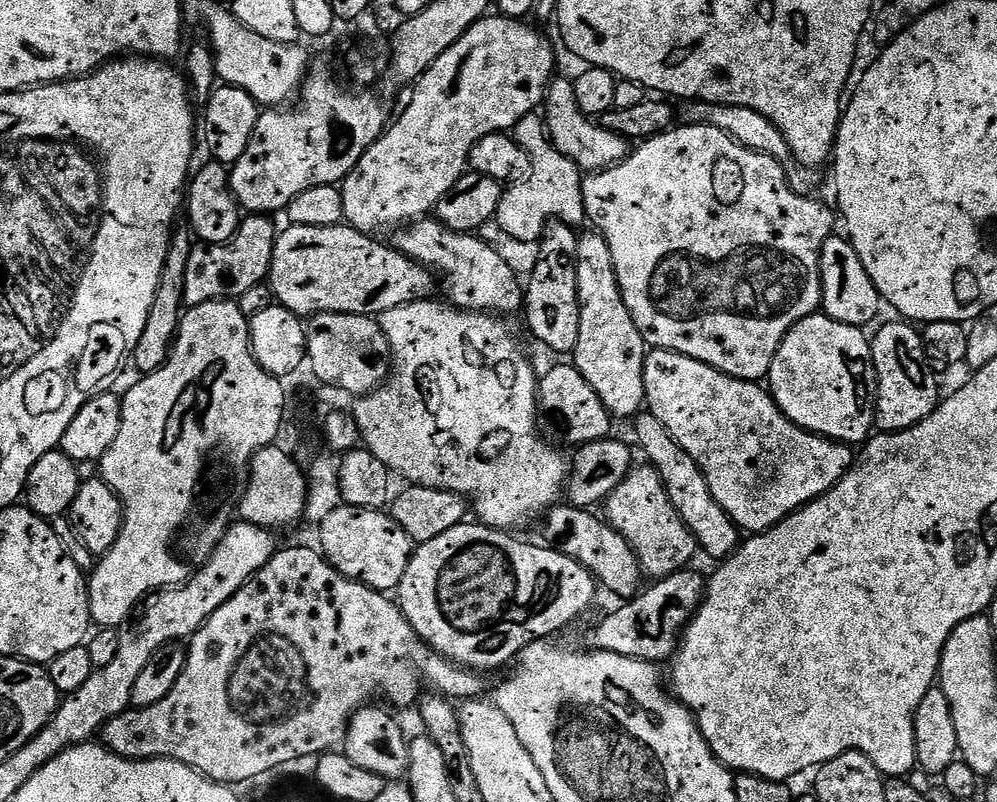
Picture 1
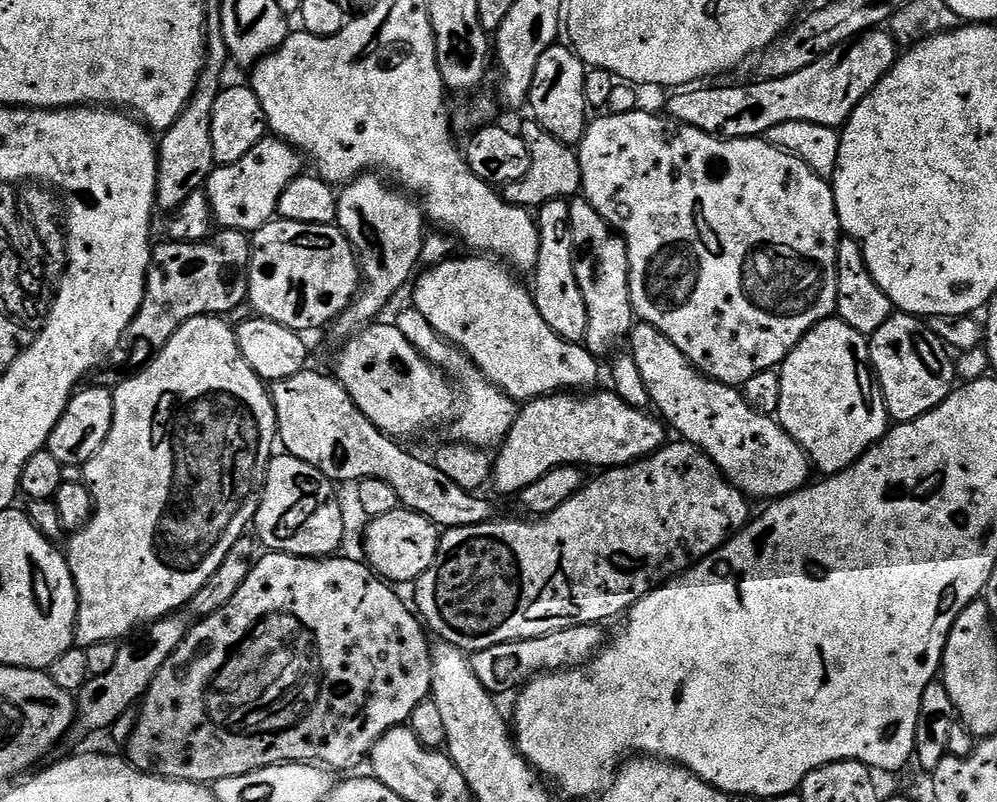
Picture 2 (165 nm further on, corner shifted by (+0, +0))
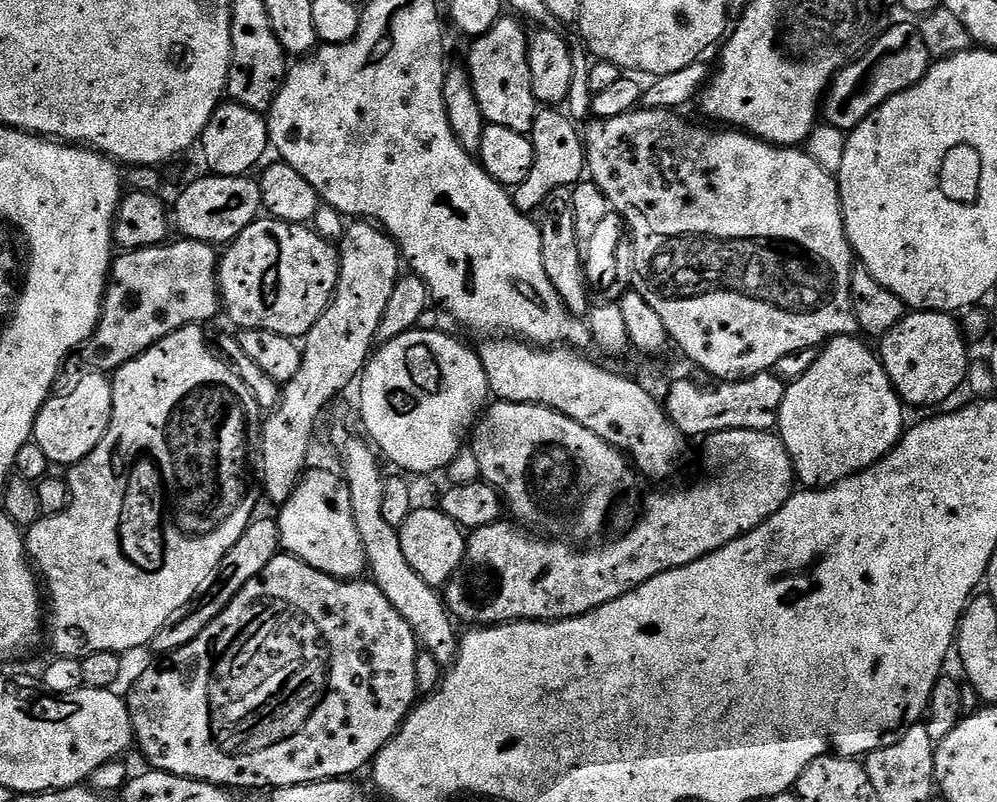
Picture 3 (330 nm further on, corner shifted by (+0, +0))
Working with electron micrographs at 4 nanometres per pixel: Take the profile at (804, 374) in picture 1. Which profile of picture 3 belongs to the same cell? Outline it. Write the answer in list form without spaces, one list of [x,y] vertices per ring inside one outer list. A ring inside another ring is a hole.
[[[850,335],[836,336],[827,341],[815,353],[816,361],[784,390],[778,435],[790,454],[796,480],[804,483],[801,485],[808,490],[829,488],[831,484],[842,482],[848,476],[877,464],[900,441],[906,428],[905,405],[892,387],[879,355],[873,349],[871,352],[863,344],[863,339],[856,339],[855,335]]]

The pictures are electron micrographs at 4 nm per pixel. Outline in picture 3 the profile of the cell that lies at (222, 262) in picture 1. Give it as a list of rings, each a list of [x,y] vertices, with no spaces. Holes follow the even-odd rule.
[[[180,238],[177,241],[177,244],[165,242],[152,248],[124,252],[113,259],[108,291],[104,294],[104,308],[100,312],[100,325],[82,348],[89,369],[105,374],[115,373],[116,369],[138,358],[150,346],[154,346],[172,332],[186,327],[187,324],[207,325],[207,320],[221,315],[217,249],[201,240]]]

